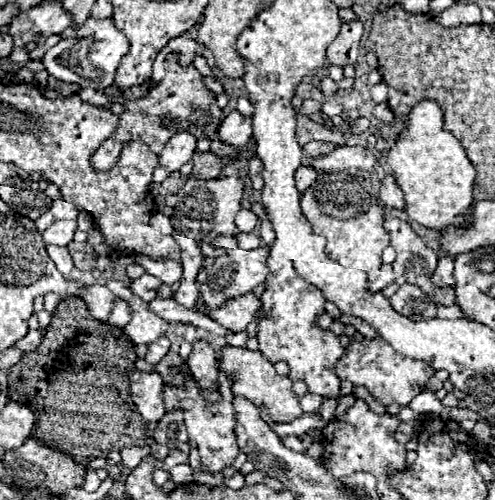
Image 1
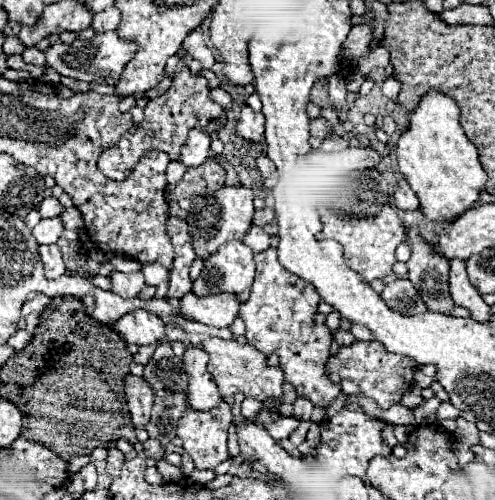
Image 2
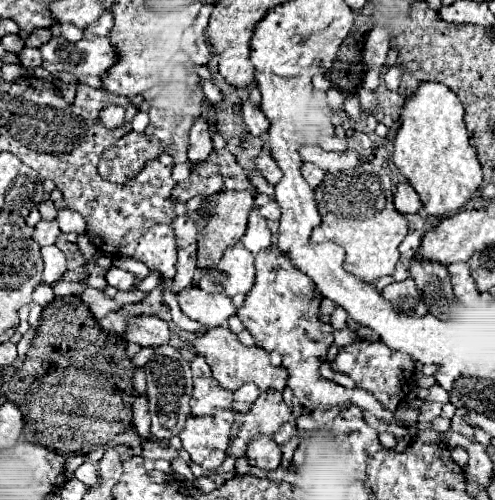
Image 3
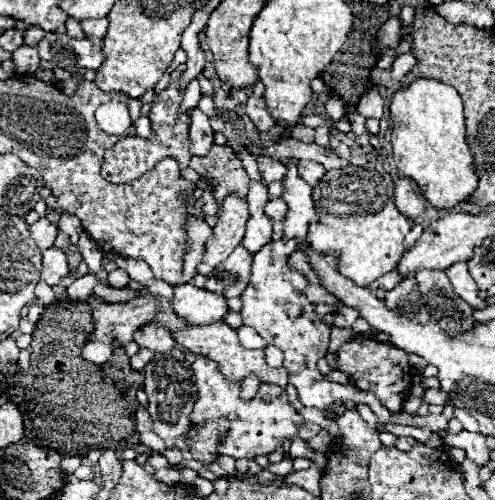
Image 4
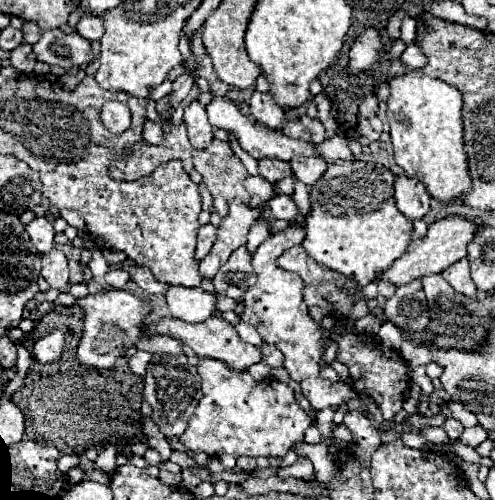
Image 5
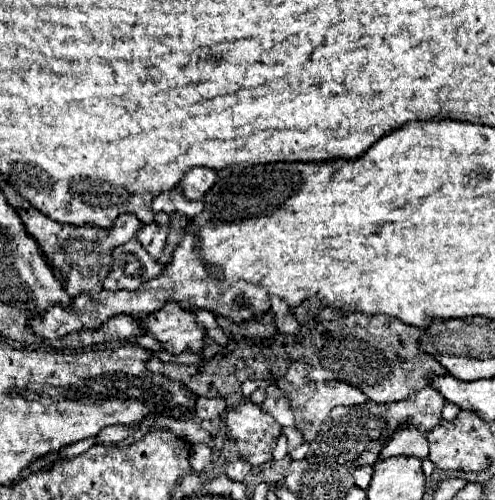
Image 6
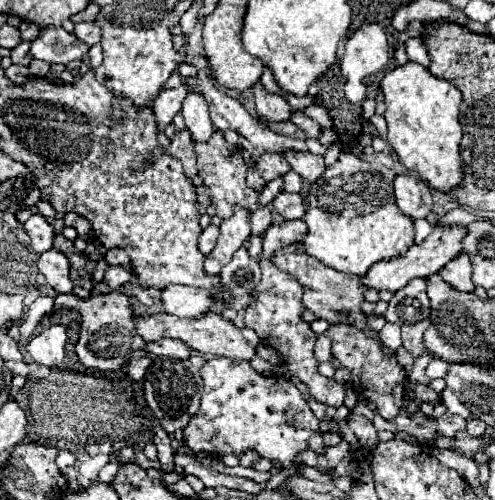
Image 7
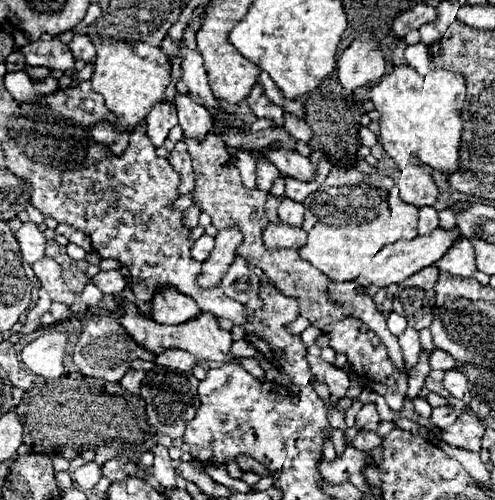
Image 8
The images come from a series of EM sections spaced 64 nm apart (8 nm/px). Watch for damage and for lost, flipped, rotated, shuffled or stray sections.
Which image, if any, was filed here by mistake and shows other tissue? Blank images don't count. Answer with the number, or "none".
6

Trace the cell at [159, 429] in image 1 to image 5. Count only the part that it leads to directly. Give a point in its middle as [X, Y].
[171, 386]

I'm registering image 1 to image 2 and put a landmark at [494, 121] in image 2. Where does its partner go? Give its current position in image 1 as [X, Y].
[483, 119]

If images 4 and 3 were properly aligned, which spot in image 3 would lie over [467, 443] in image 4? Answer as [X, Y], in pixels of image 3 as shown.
[467, 443]

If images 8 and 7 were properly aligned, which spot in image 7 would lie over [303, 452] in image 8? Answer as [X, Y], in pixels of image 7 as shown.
[299, 462]

